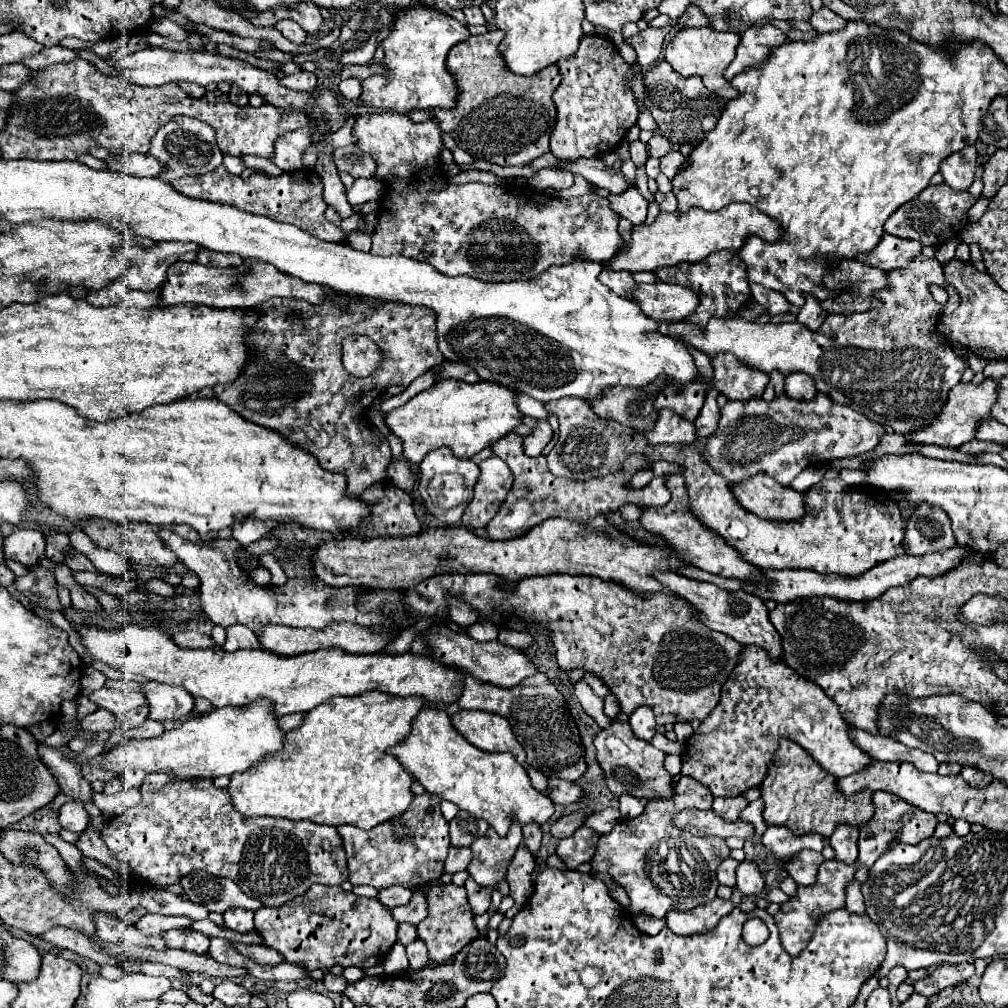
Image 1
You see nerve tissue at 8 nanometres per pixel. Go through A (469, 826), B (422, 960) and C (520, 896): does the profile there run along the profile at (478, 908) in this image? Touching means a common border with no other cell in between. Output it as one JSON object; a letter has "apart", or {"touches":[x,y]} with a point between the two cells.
{"A":"apart","B":"apart","C":"apart"}

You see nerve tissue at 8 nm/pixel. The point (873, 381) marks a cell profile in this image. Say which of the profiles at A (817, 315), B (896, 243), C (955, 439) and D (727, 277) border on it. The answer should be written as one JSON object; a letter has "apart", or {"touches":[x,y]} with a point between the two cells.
{"A":{"touches":[808,328]},"B":{"touches":[907,263]},"C":{"touches":[938,412]},"D":{"touches":[709,319]}}

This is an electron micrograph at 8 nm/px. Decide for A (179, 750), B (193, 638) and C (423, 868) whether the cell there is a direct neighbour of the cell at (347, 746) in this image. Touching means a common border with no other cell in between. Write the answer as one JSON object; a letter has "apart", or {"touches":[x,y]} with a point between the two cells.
{"A":{"touches":[264,758]},"B":"apart","C":{"touches":[378,824]}}

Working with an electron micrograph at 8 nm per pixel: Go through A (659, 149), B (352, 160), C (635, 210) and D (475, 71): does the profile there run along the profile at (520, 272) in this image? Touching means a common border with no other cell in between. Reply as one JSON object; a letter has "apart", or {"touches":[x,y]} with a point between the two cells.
{"A":"apart","B":{"touches":[369,156]},"C":{"touches":[611,209]},"D":{"touches":[439,124]}}

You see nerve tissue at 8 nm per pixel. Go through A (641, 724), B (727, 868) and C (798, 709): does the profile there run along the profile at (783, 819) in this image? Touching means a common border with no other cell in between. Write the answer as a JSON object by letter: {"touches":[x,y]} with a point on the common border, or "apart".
{"A":"apart","B":"apart","C":{"touches":[801,748]}}

